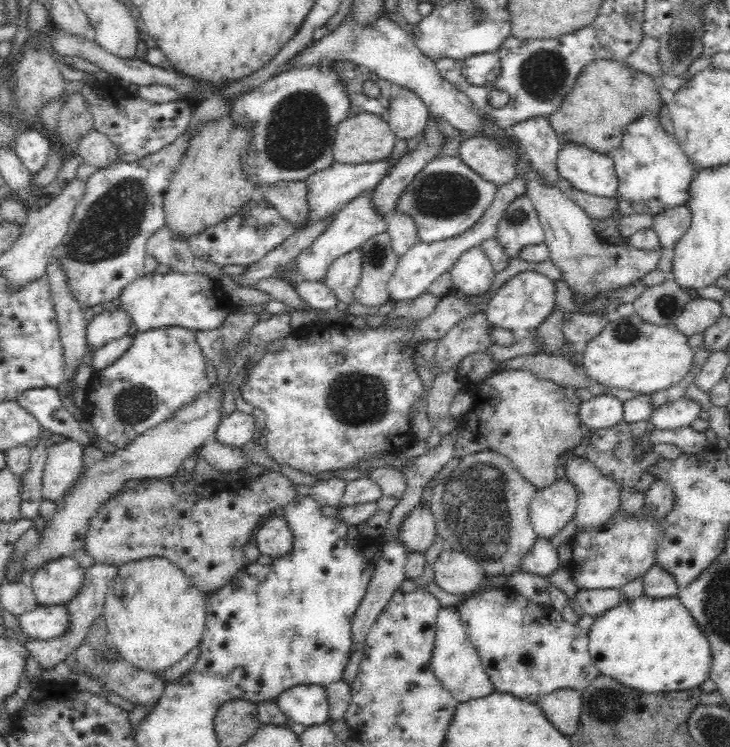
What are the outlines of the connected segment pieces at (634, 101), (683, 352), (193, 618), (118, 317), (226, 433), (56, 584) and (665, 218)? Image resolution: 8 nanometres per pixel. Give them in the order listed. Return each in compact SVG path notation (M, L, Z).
M592 60L582 68L559 107L546 117L560 138L604 154L620 146L625 126L631 120L637 119L642 113L658 116L662 104L660 86L659 79L619 61Z
M636 313L628 317L618 316L611 318L606 326L587 342L586 349L581 354L581 366L588 378L592 378L608 388L623 388L649 396L678 384L690 368L695 349L686 343L687 338L688 336L684 336L677 328L650 324L636 316Z
M160 557L120 565L109 586L103 610L108 641L134 668L166 673L202 640L205 595L175 564Z
M121 308L114 311L103 310L96 314L85 326L85 348L95 353L109 340L124 336L130 330L131 316Z
M238 410L218 422L213 440L222 446L243 448L252 441L256 420L254 415L244 414Z
M73 556L49 560L30 574L28 583L38 605L65 605L84 580L85 568Z
M688 203L667 208L654 215L653 227L659 236L659 244L672 250L680 237L690 228L691 214Z

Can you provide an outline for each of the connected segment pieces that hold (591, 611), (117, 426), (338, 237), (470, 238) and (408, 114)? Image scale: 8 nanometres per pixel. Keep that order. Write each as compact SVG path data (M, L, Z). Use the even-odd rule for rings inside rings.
M620 588L578 589L575 598L582 612L591 617L597 617L623 601Z
M161 326L144 332L138 331L130 348L118 360L92 374L87 384L86 404L89 408L86 410L85 419L92 425L98 442L124 448L152 428L170 421L182 408L202 397L209 388L206 367L196 331L181 326Z
M374 188L359 192L358 196L355 196L334 214L327 228L315 236L312 244L301 250L300 254L294 258L299 278L321 281L333 258L349 250L358 249L359 244L369 239L370 236L388 230L388 217L378 213L372 194L374 194Z
M515 176L512 182L496 188L494 198L489 204L490 206L486 208L486 212L484 212L482 218L478 219L468 230L462 232L461 235L433 243L417 240L416 244L413 244L412 248L398 259L396 268L387 282L389 298L395 301L410 300L420 293L426 292L430 283L436 280L437 276L451 270L451 266L458 260L462 252L482 244L485 240L496 238L496 234L498 234L498 222L500 222L502 216L505 216L506 208L508 208L507 204L510 204L510 201L514 202L514 198L525 194L526 190L523 178Z
M401 88L397 97L391 98L387 109L387 125L398 140L412 140L424 129L429 118L426 105L411 90Z

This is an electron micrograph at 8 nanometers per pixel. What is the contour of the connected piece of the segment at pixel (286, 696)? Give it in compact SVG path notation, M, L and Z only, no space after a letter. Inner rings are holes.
M297 684L296 686L287 688L285 691L277 694L275 703L278 708L285 714L290 723L300 722L304 726L310 726L323 723L328 716L328 701L326 689L319 684Z

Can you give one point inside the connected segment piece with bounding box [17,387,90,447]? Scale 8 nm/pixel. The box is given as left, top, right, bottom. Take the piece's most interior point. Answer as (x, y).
(44, 404)

